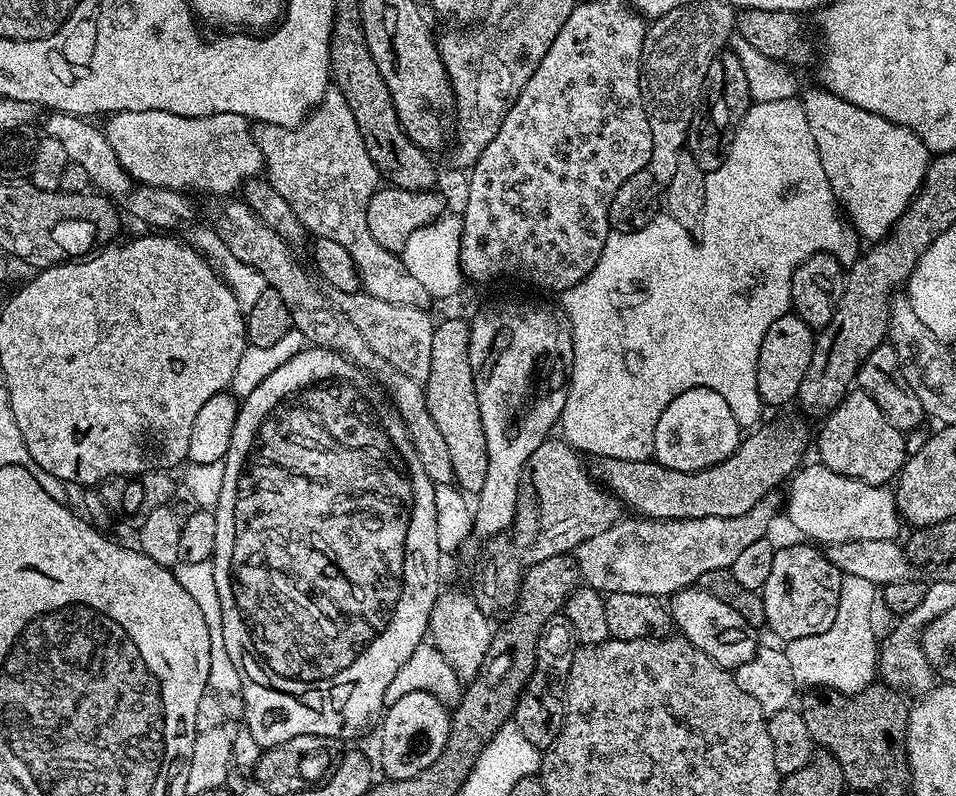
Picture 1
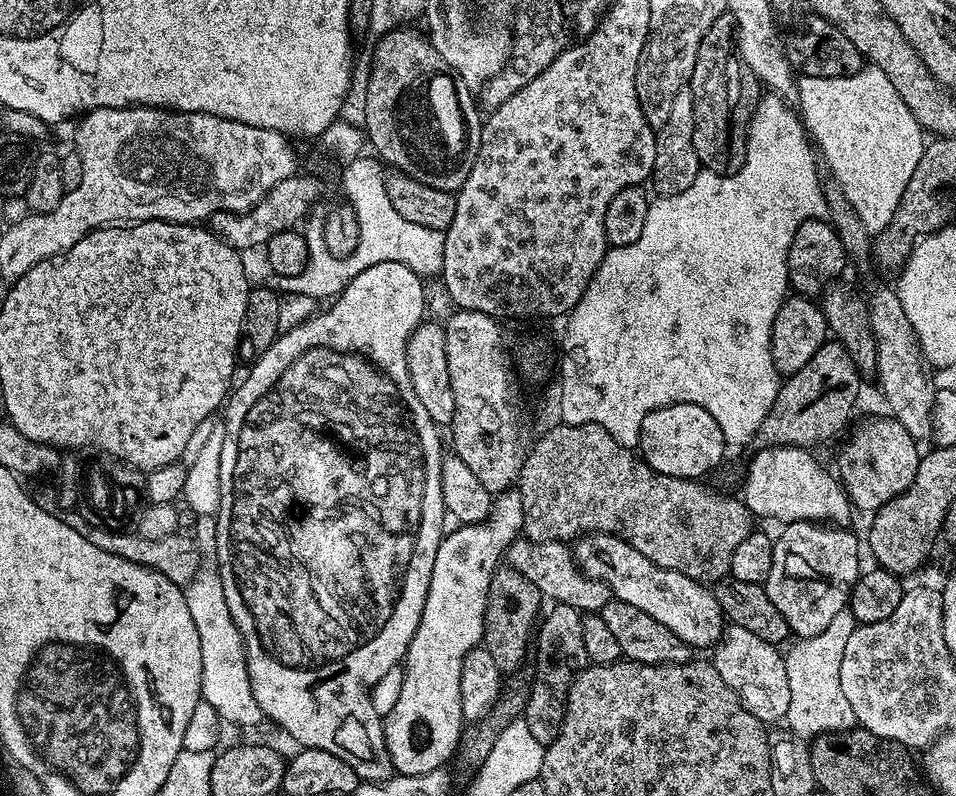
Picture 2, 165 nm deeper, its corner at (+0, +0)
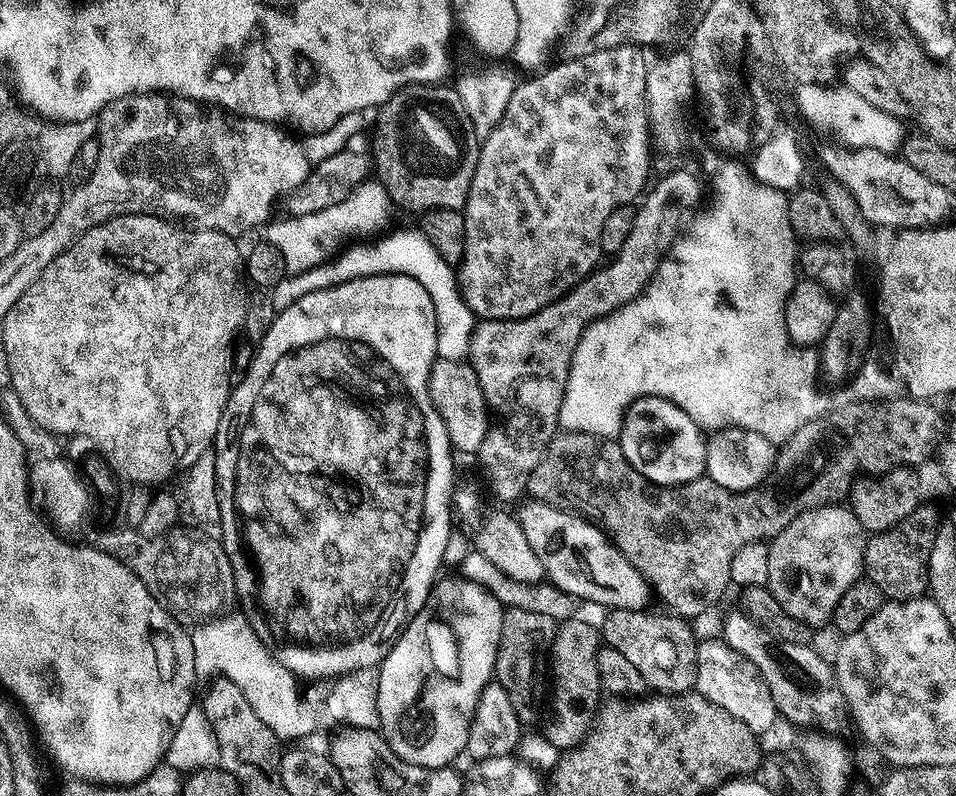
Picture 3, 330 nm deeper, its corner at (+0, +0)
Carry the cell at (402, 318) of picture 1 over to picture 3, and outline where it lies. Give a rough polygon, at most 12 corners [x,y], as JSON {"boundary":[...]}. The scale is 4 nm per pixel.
{"boundary":[[437,358],[428,393],[457,453],[479,453],[488,404],[466,362]]}

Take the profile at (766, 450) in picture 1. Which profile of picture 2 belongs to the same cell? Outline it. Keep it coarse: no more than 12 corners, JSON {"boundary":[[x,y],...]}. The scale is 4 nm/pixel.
{"boundary":[[835,338],[781,383],[764,446],[809,450],[844,427],[862,373]]}

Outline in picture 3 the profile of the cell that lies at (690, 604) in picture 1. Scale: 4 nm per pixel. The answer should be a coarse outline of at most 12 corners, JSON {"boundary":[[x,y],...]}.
{"boundary":[[528,498],[514,515],[577,601],[649,607],[648,581],[597,524]]}

